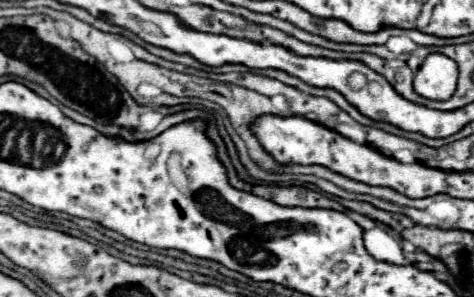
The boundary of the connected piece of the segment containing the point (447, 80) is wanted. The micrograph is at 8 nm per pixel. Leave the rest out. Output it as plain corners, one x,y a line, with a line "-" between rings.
430,53
414,75
414,89
426,99
444,101
456,91
458,65
440,53

